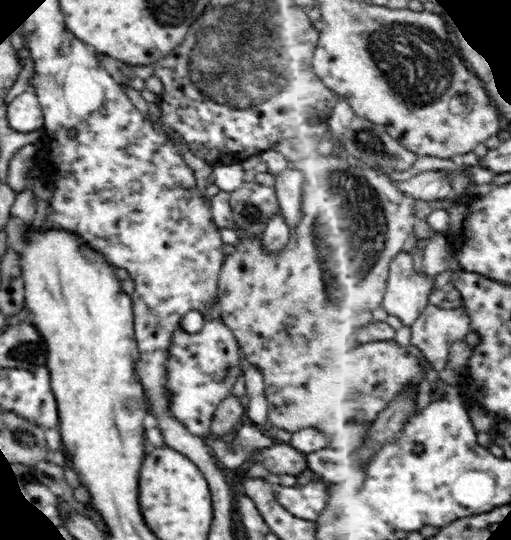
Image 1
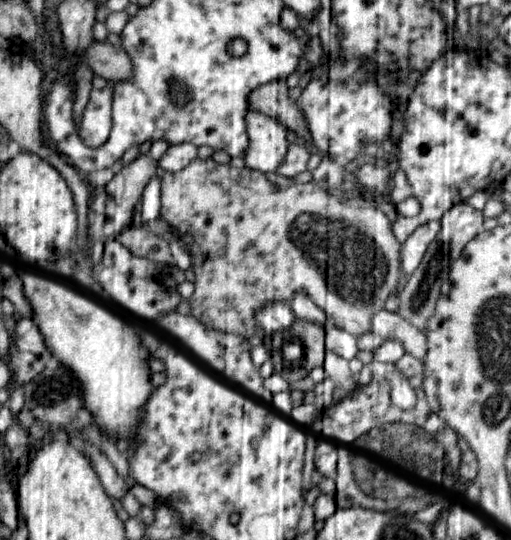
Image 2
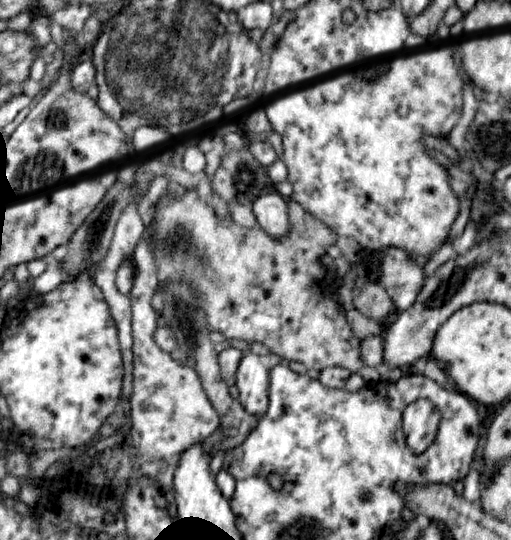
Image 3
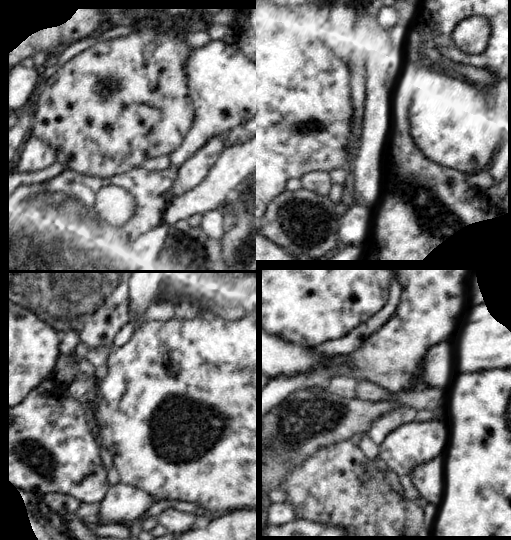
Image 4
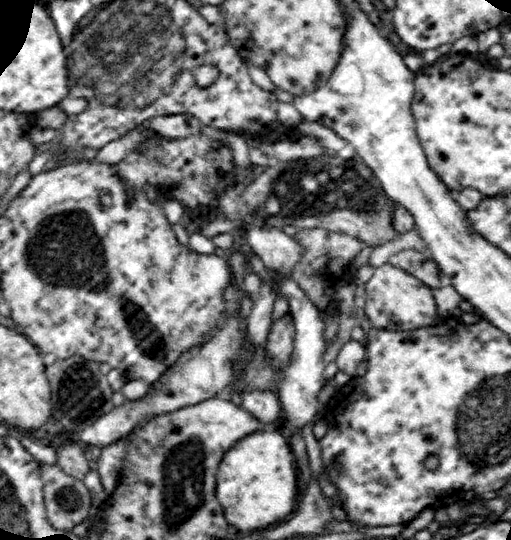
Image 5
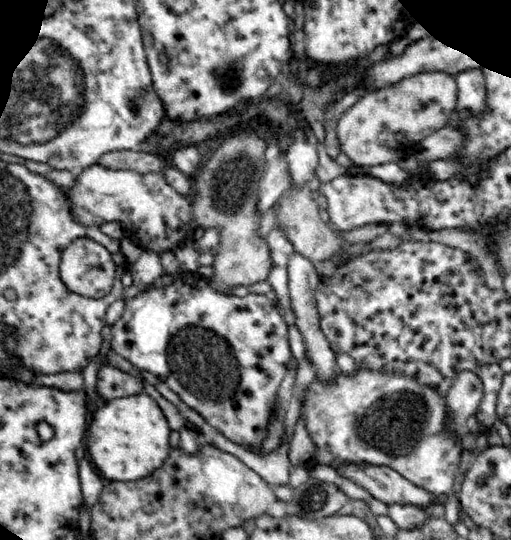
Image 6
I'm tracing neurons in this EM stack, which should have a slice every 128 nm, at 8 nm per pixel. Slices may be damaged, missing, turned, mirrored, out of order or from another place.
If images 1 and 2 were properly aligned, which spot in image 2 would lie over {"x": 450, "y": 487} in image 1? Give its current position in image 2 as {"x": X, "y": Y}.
{"x": 234, "y": 5}

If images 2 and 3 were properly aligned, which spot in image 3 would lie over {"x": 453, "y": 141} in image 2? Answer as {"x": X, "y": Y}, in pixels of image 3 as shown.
{"x": 72, "y": 354}

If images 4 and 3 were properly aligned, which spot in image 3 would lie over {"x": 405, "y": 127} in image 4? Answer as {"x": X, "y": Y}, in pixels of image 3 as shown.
{"x": 464, "y": 303}

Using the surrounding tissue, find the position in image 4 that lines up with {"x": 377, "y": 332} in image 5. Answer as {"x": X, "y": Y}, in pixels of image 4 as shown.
{"x": 425, "y": 479}

